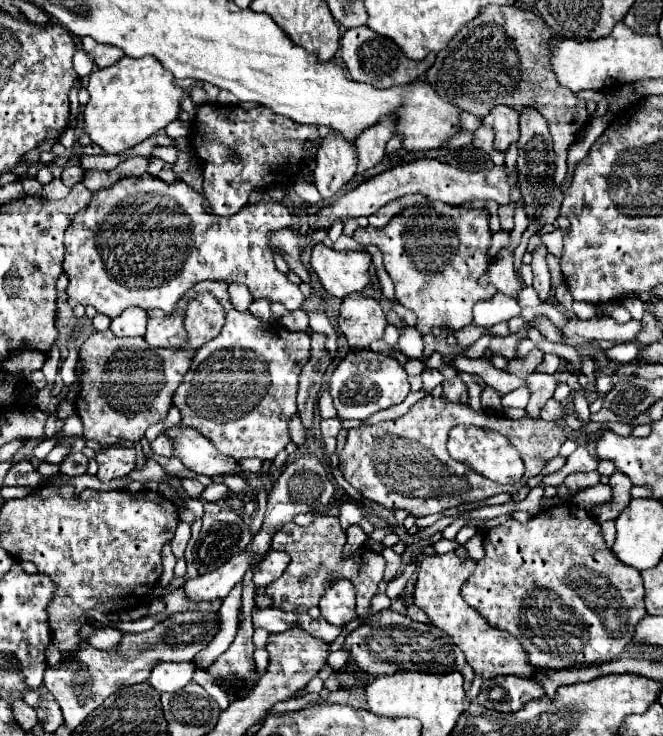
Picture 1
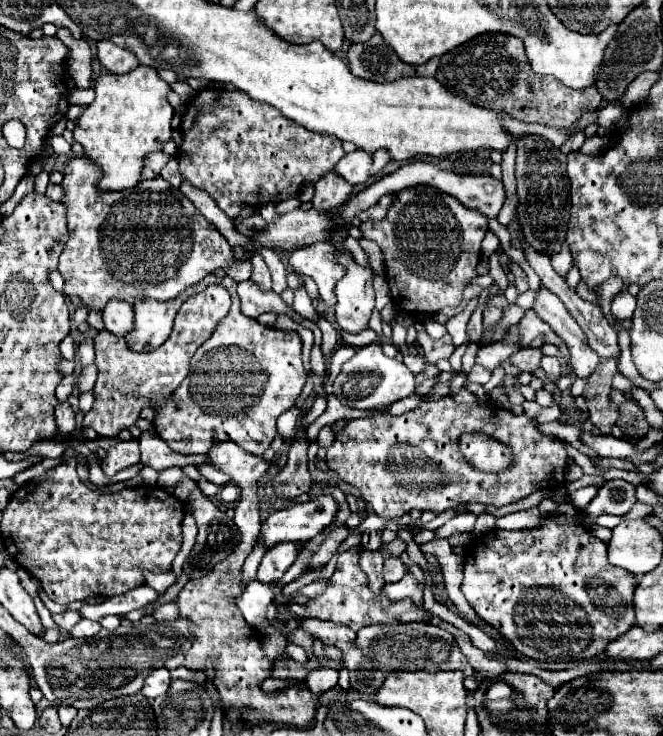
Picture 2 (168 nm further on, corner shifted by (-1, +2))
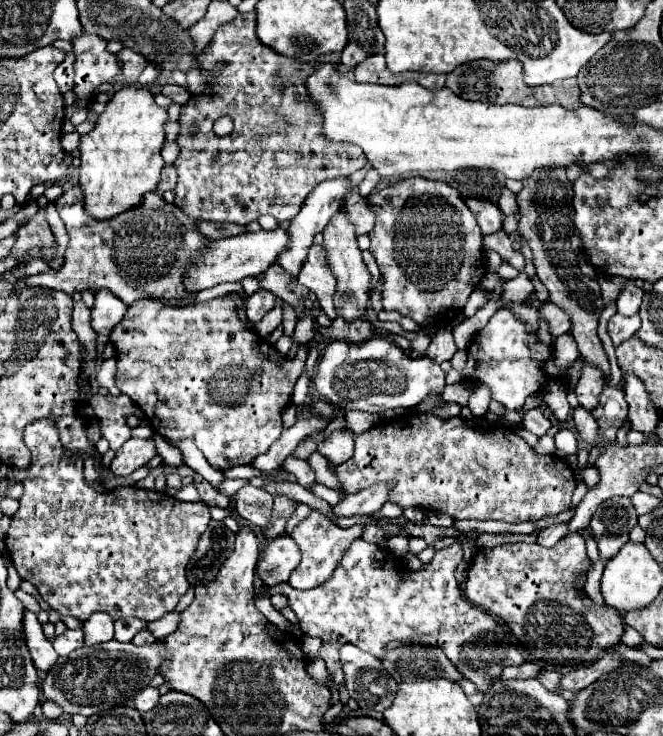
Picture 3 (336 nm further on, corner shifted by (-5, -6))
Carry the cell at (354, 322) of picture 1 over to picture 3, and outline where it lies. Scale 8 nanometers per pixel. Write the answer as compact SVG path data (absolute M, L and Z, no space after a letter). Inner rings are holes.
M337 211L335 217L327 223L327 227L323 229L323 245L327 249L327 259L331 265L331 271L337 279L337 289L335 289L335 311L337 315L341 315L345 321L355 321L363 315L363 311L367 309L367 301L369 301L369 271L361 259L361 249L357 247L357 235L353 225L347 219L345 211Z

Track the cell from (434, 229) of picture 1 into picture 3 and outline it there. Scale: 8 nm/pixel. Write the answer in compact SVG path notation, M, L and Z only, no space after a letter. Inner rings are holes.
M423 177L403 179L391 187L375 189L367 201L373 203L373 209L377 209L377 221L369 233L369 251L375 257L383 277L383 309L399 311L419 325L445 325L445 319L453 319L463 311L469 295L485 275L483 233L477 227L473 213L451 185Z

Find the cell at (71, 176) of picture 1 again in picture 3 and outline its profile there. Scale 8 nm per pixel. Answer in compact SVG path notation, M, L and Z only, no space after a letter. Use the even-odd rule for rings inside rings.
M79 185L65 191L57 201L57 211L61 215L61 221L67 227L69 233L69 247L65 251L65 265L59 271L43 271L39 275L31 275L27 277L23 283L19 283L19 287L49 287L55 291L65 291L67 295L73 295L75 291L85 291L91 289L93 293L97 293L99 289L109 289L113 295L117 295L123 303L131 305L137 299L143 299L147 295L155 295L155 297L163 297L163 299L183 299L191 293L187 293L183 289L183 269L185 269L185 261L195 253L205 249L205 245L211 241L207 237L203 237L197 227L195 227L195 219L189 217L187 213L183 213L177 205L173 203L165 203L157 193L147 193L143 199L143 205L129 209L109 221L95 221L85 213L83 207L83 197L81 197L81 189Z

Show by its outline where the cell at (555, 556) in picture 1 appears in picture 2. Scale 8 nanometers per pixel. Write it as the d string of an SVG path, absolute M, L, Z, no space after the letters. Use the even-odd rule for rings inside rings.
M545 519L543 525L535 527L535 529L519 529L519 531L495 529L491 533L483 535L481 539L477 539L471 553L465 559L465 575L463 575L461 591L463 591L465 599L469 601L469 605L477 611L477 615L483 621L487 621L489 625L493 625L513 645L513 649L517 649L519 655L523 655L527 659L541 661L541 663L551 661L559 669L571 669L573 665L577 665L581 661L591 661L593 657L603 655L611 641L615 641L617 637L621 637L623 633L627 633L635 625L635 609L633 609L633 589L637 589L635 579L637 577L633 577L633 573L629 575L623 569L609 565L607 545L601 539L597 539L591 531L587 531L585 525L581 525L581 523L557 523L555 519Z

